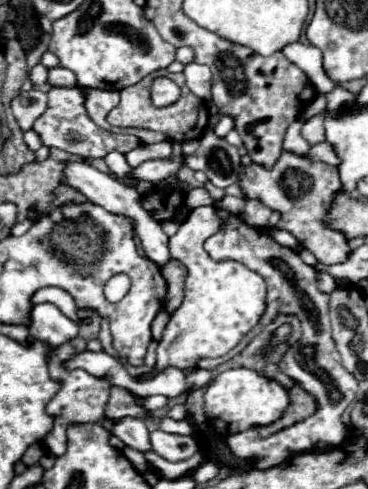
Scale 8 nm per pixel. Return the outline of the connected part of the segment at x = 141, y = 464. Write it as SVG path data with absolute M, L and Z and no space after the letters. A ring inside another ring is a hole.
M124 447L124 449L122 449L122 453L130 459L130 463L132 463L140 473L144 473L144 471L148 469L148 461L146 461L146 459L144 459L144 455L142 455L142 453L138 453L136 449Z

